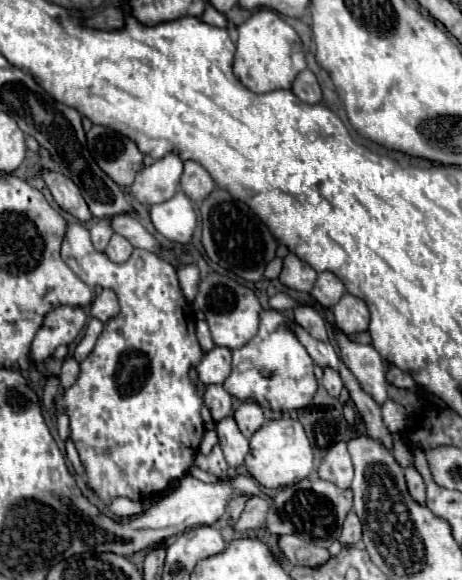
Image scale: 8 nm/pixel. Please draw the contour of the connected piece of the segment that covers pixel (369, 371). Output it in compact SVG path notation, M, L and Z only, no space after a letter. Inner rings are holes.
M335 330L335 340L341 352L341 360L347 364L347 368L351 368L363 390L375 396L379 404L383 404L387 400L387 380L379 352L373 346L351 342L341 330Z

